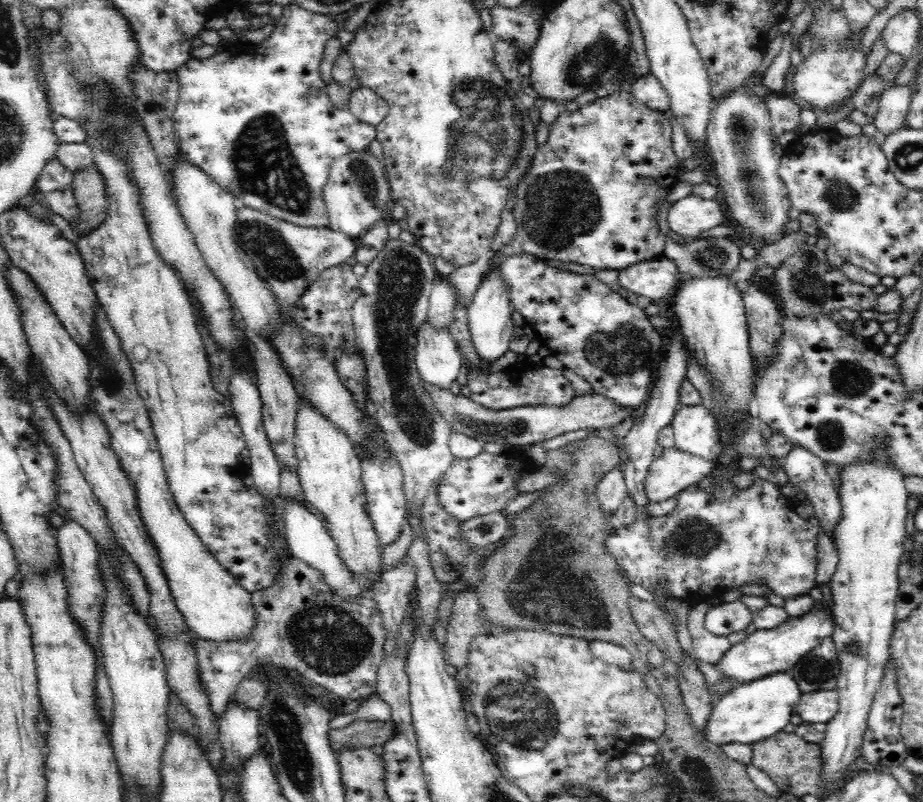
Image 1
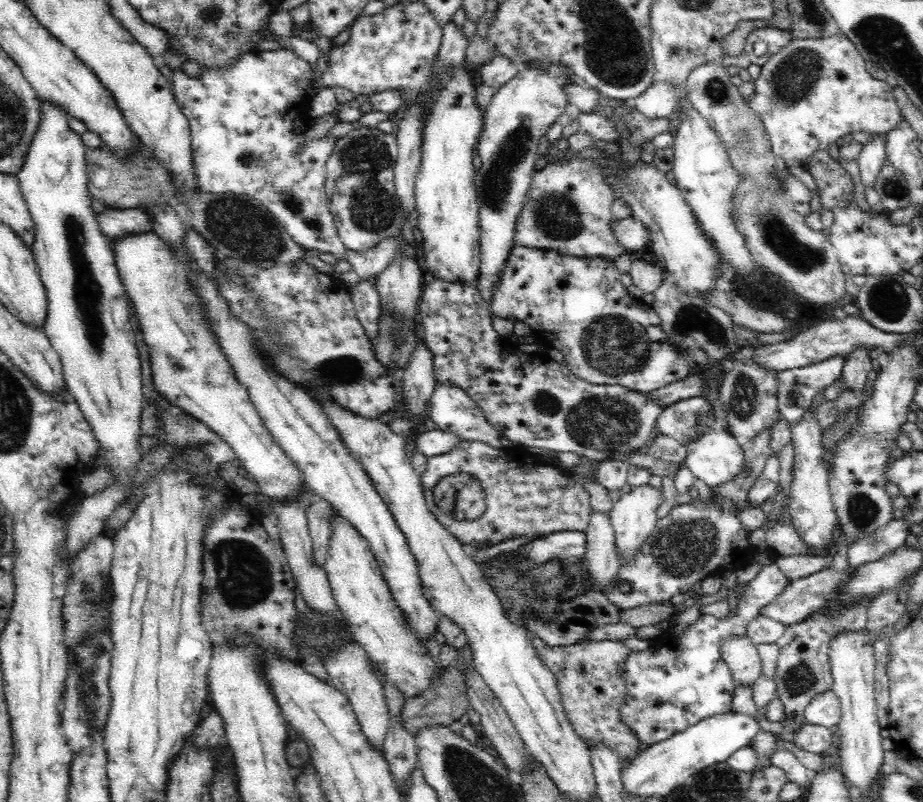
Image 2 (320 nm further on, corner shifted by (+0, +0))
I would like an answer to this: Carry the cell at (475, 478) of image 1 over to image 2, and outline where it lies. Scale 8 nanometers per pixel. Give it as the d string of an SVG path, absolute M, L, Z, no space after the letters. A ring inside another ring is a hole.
M458 440L456 446L452 446L450 452L446 452L440 456L433 456L427 460L425 470L420 474L420 486L425 496L425 503L428 510L434 514L439 523L444 528L449 529L451 533L459 540L459 543L466 547L468 551L473 553L481 548L488 548L495 544L500 544L506 540L514 540L514 538L522 537L541 537L553 532L576 531L584 533L591 521L593 513L590 505L590 493L586 491L584 486L574 479L574 476L558 470L552 465L544 463L538 456L532 455L530 450L512 449L495 449L482 442L462 441Z

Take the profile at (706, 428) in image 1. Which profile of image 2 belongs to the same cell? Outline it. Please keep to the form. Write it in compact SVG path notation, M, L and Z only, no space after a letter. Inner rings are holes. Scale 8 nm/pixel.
M718 428L688 444L684 463L695 479L714 487L736 478L745 469L746 457L739 440Z

